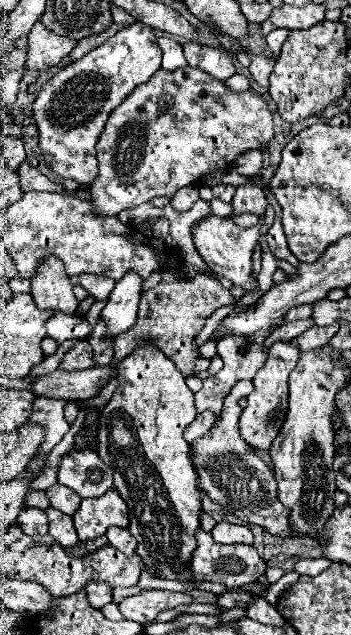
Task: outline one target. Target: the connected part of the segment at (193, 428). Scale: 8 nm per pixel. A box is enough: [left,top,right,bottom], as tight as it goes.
[183,412,215,444]

